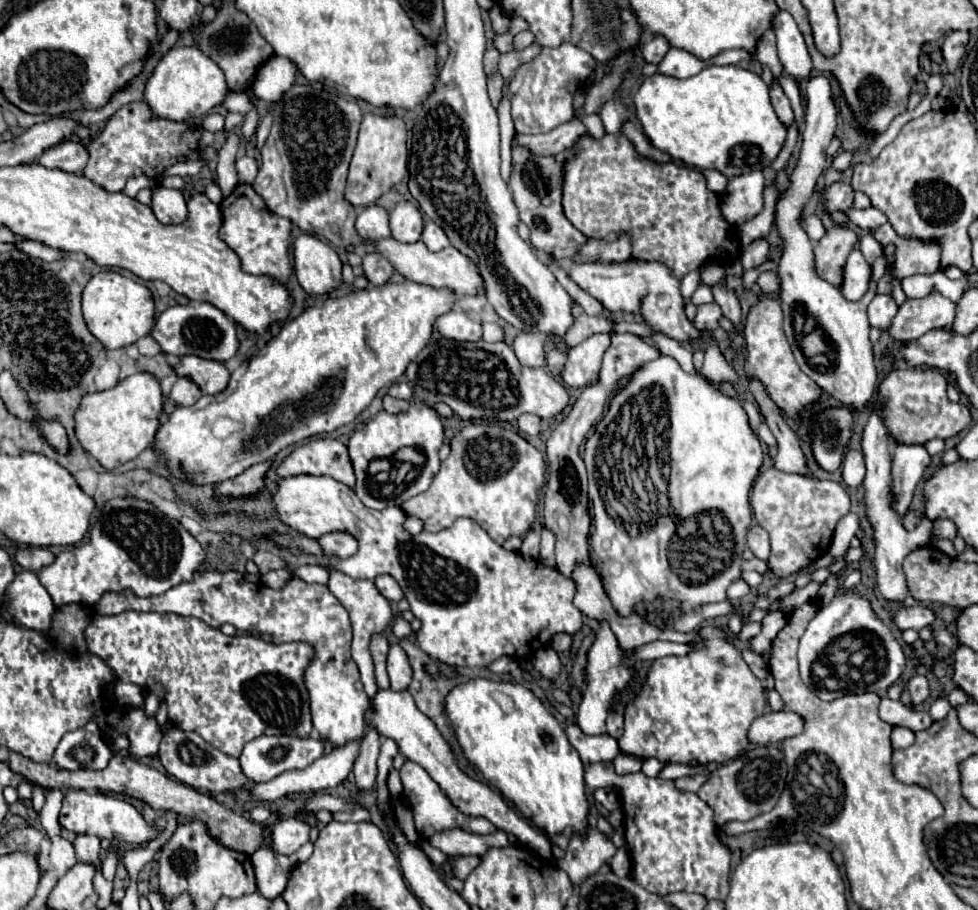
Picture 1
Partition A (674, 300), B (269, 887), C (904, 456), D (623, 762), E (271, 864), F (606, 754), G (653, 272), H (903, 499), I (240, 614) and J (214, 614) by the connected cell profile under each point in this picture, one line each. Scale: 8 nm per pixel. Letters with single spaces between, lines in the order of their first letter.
A G
B E
C H
D
F
I J

